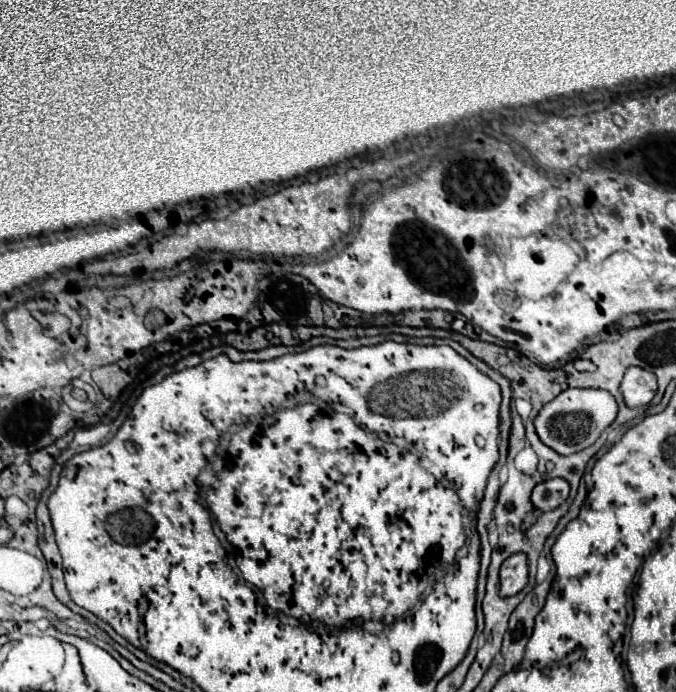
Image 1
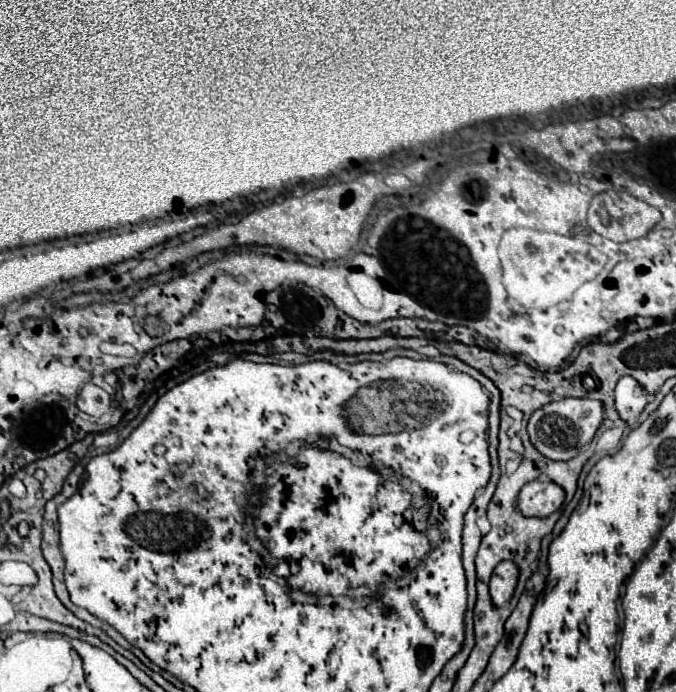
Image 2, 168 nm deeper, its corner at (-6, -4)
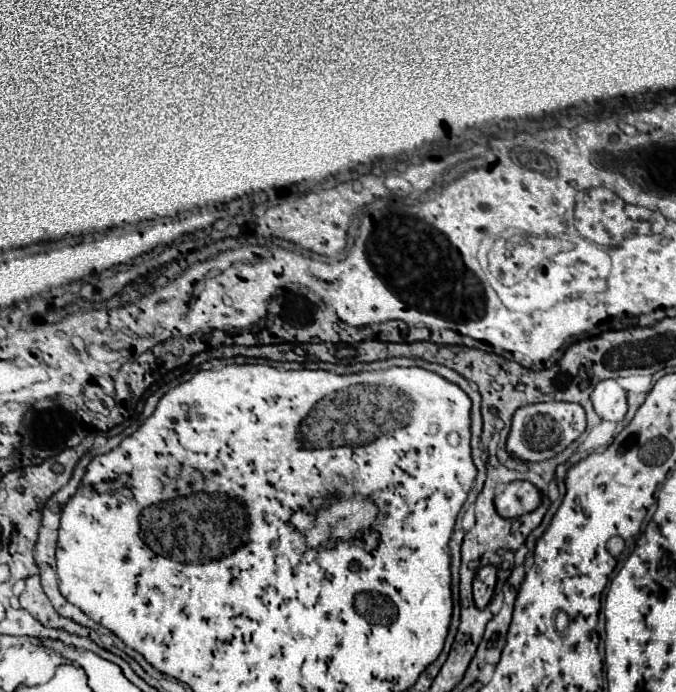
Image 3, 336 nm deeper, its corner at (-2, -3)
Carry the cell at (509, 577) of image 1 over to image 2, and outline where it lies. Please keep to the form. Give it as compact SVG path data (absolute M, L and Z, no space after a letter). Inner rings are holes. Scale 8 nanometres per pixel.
M500 562L494 568L490 578L490 598L496 608L504 606L510 600L516 588L516 580L518 580L518 568L514 562Z

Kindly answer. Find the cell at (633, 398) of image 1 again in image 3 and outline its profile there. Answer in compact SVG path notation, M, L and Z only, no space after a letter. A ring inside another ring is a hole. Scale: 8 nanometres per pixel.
M606 379L594 389L592 403L602 419L618 423L628 411L628 391L618 381Z

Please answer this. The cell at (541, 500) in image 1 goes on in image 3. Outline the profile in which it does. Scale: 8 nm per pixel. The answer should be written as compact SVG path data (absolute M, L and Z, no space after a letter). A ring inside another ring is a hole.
M530 481L508 483L506 489L496 495L496 511L502 517L522 517L542 503L542 491Z

